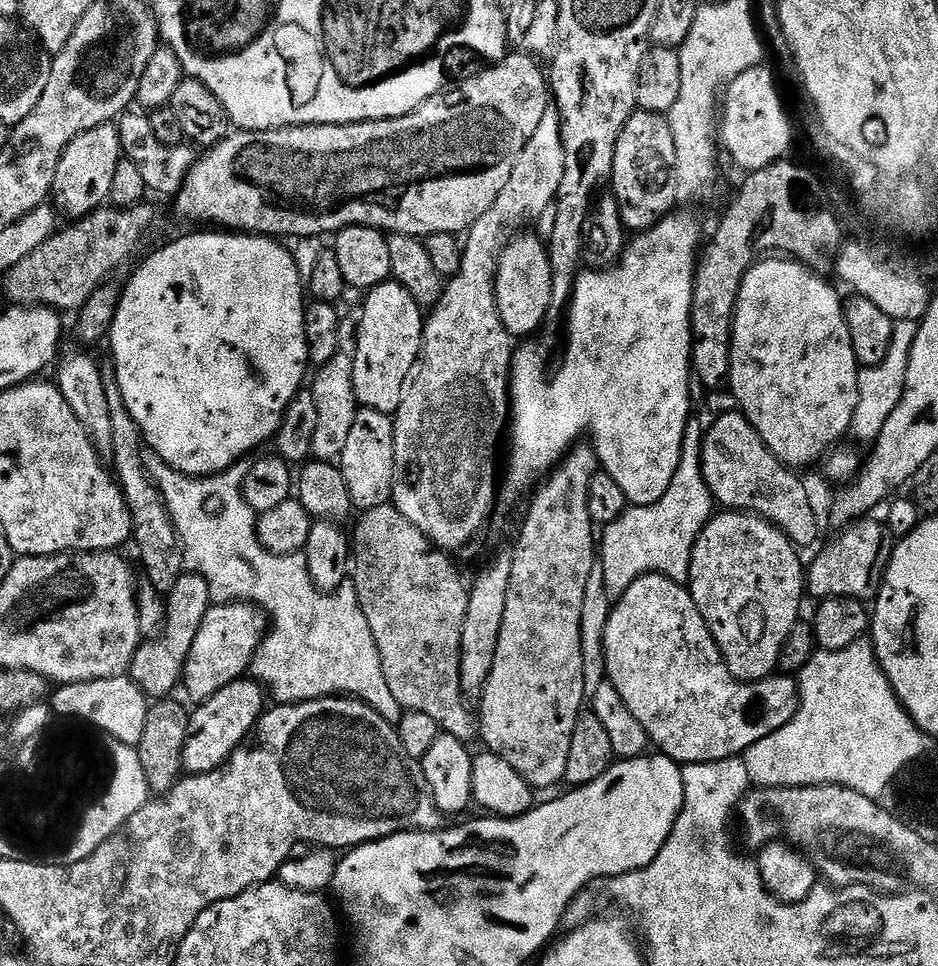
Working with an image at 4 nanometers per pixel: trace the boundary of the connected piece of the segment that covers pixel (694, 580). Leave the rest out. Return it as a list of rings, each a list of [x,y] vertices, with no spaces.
[[[724,510],[721,513],[721,516],[720,513],[713,515],[712,519],[708,521],[708,525],[700,532],[699,538],[696,539],[696,545],[692,551],[692,561],[690,562],[688,584],[690,585],[694,602],[702,614],[702,618],[706,622],[710,634],[716,639],[716,645],[726,662],[726,666],[730,670],[730,674],[734,674],[736,680],[743,680],[745,682],[765,680],[766,677],[773,675],[777,671],[782,646],[786,642],[790,630],[801,619],[800,603],[803,602],[804,596],[806,597],[806,568],[803,563],[800,565],[801,553],[798,551],[796,545],[775,524],[772,524],[762,516],[750,512]]]

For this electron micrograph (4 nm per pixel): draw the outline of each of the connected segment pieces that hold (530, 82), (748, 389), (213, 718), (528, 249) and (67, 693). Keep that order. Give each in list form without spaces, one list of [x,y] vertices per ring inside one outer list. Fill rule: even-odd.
[[[512,52],[497,65],[489,66],[479,75],[461,81],[451,90],[439,96],[431,96],[422,106],[415,108],[410,114],[399,116],[393,120],[367,120],[361,124],[295,124],[293,128],[275,128],[261,132],[233,131],[222,142],[207,149],[193,164],[186,174],[179,192],[174,197],[176,212],[188,220],[197,220],[200,226],[219,226],[224,230],[235,230],[240,234],[255,234],[273,238],[299,238],[302,236],[327,237],[329,234],[341,232],[344,228],[365,224],[367,228],[378,228],[385,234],[398,236],[418,236],[427,238],[434,234],[456,235],[465,233],[490,210],[497,201],[498,194],[510,180],[514,164],[519,154],[525,149],[531,135],[538,130],[542,117],[550,106],[550,86],[544,71],[540,70],[535,57],[524,53]]]
[[[764,258],[752,265],[744,276],[744,281],[738,294],[736,303],[736,317],[732,323],[732,353],[730,354],[730,374],[728,384],[732,388],[732,396],[736,399],[735,407],[758,430],[762,442],[774,453],[779,460],[793,470],[801,470],[807,464],[812,464],[821,459],[830,449],[841,443],[845,435],[849,435],[854,410],[858,410],[858,374],[861,365],[854,358],[854,346],[850,342],[850,326],[846,326],[842,296],[839,296],[826,281],[819,271],[813,270],[806,264],[801,264],[795,258]]]
[[[241,678],[230,682],[230,686],[222,686],[214,698],[199,701],[188,717],[186,744],[182,750],[183,771],[190,776],[219,772],[220,767],[247,741],[244,739],[253,735],[266,711],[264,700],[265,689],[255,679]]]
[[[520,236],[509,239],[504,253],[500,256],[496,271],[496,301],[498,314],[506,330],[514,338],[528,338],[531,332],[540,328],[540,323],[548,320],[552,271],[550,258],[543,239],[536,236]],[[524,336],[524,337],[520,337]]]
[[[127,675],[95,680],[94,682],[78,682],[77,684],[61,684],[50,696],[51,711],[60,718],[77,716],[85,720],[85,725],[99,730],[101,733],[121,740],[124,744],[139,745],[142,729],[146,727],[146,714],[150,707],[149,697]]]

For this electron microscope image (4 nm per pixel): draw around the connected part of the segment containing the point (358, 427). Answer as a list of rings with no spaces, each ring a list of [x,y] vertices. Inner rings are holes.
[[[361,407],[354,418],[354,427],[350,429],[350,438],[346,441],[346,450],[342,450],[338,467],[346,482],[353,509],[365,512],[374,510],[392,499],[394,486],[394,426],[393,417],[387,412]]]

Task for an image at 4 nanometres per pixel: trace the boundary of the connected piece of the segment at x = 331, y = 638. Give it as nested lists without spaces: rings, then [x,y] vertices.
[[[145,450],[142,452],[142,466],[146,466],[149,478],[158,486],[170,510],[170,518],[180,539],[180,555],[184,557],[185,569],[206,578],[213,604],[251,604],[265,613],[270,621],[270,627],[254,654],[250,669],[251,675],[263,685],[267,695],[271,699],[273,696],[276,704],[355,698],[370,705],[379,716],[386,718],[386,722],[393,726],[399,725],[402,709],[398,698],[390,694],[390,686],[386,686],[374,634],[370,634],[370,626],[360,609],[356,585],[345,582],[334,589],[334,594],[319,592],[312,584],[303,554],[279,556],[264,549],[256,533],[258,514],[244,497],[244,479],[249,461],[242,459],[213,476],[187,476],[174,470],[157,452]]]

